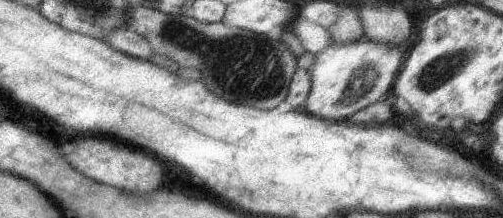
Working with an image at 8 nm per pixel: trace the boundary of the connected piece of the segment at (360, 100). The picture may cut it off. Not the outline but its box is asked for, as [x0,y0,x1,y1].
[303,37,404,121]

